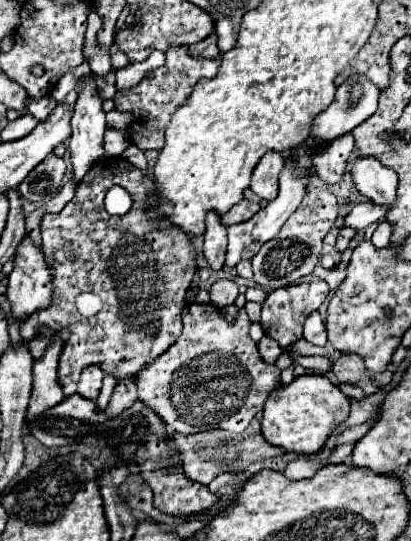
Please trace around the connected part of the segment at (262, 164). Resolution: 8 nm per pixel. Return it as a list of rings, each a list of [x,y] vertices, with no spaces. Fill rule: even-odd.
[[[271,151],[263,155],[251,177],[251,191],[265,201],[273,201],[277,195],[277,177],[283,167],[285,159],[281,153]]]

